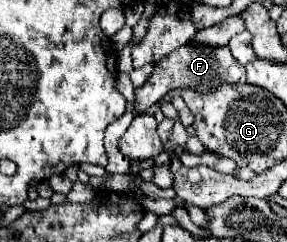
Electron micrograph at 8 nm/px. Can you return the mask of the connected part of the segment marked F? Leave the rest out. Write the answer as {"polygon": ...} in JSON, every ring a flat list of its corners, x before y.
{"polygon":[[186,43,174,53,166,55,162,61,154,63,154,75,136,89,136,113,144,113,154,103,158,103,164,95,174,89,192,89,192,91,216,91,224,83,246,83,246,69,232,57,230,47,214,47,214,45,196,45]]}

